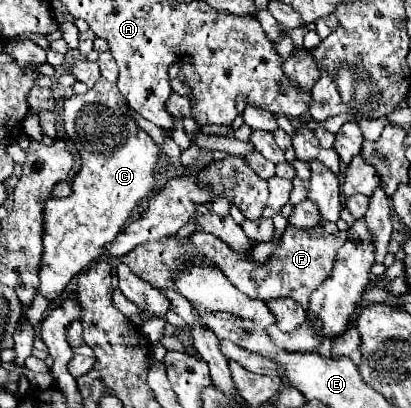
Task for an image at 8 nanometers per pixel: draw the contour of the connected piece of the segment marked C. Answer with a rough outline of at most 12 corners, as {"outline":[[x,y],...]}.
{"outline":[[106,79],[64,99],[82,163],[44,205],[38,293],[64,287],[154,191],[160,145]]}

